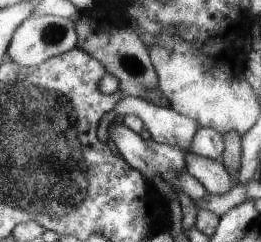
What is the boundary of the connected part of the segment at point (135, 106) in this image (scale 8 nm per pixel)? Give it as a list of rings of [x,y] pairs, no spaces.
[[[125,94],[122,101],[114,104],[114,110],[108,112],[108,114],[104,114],[104,118],[100,120],[100,124],[98,124],[98,138],[100,138],[102,142],[105,142],[109,136],[110,126],[118,122],[120,118],[126,116],[126,114],[137,116],[142,122],[142,129],[148,132],[151,139],[154,139],[156,143],[170,144],[174,147],[180,146],[182,150],[186,150],[188,157],[190,157],[192,153],[190,148],[192,148],[195,135],[198,133],[198,130],[202,128],[202,124],[200,124],[196,118],[191,118],[190,116],[176,112],[170,105],[168,107],[160,107],[142,98]]]

